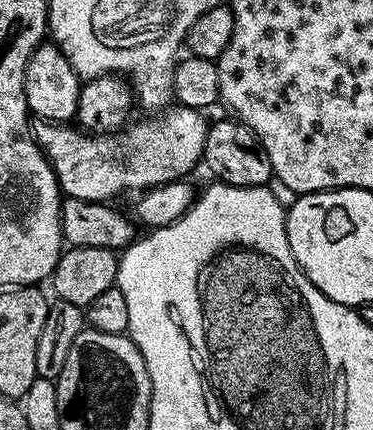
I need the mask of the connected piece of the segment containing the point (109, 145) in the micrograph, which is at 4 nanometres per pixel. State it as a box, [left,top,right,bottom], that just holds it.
[31,106,209,202]

